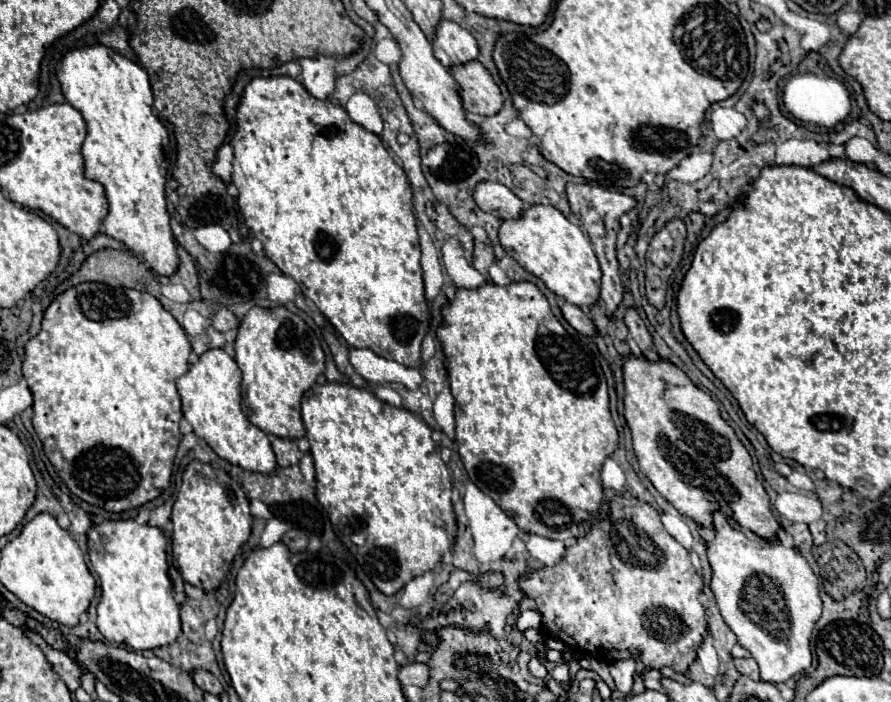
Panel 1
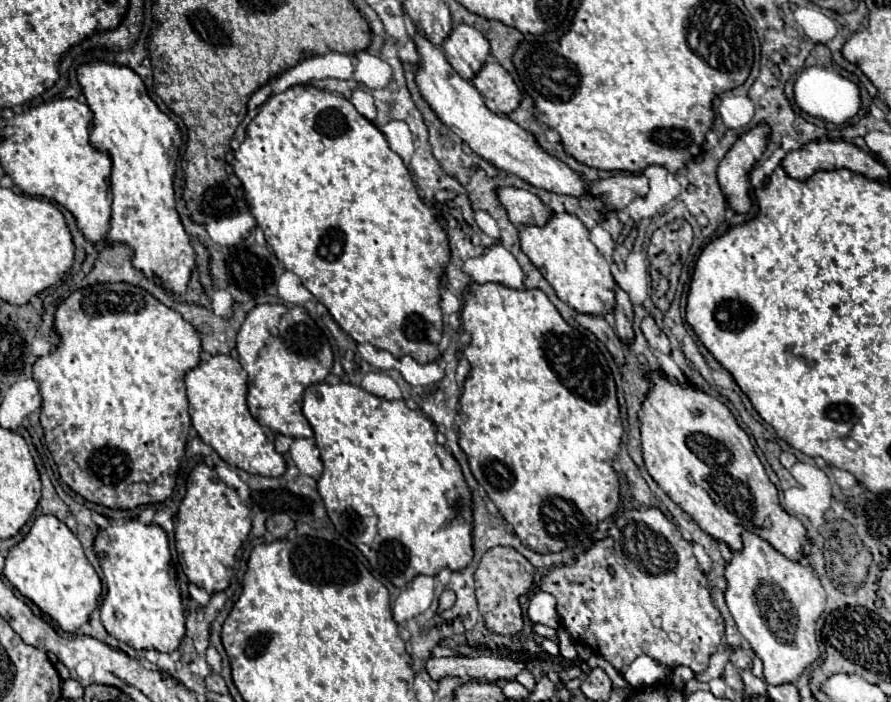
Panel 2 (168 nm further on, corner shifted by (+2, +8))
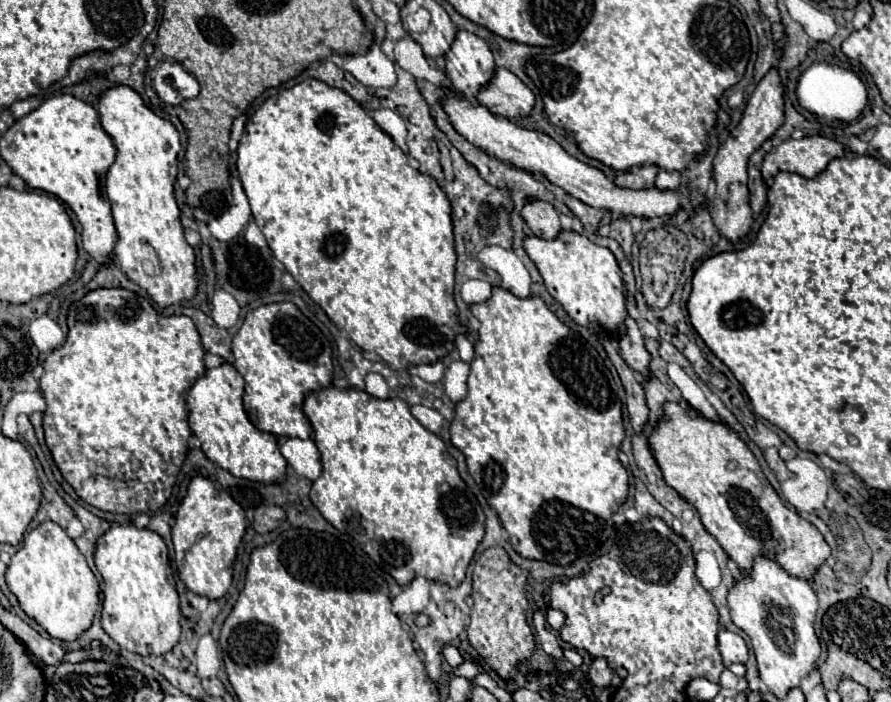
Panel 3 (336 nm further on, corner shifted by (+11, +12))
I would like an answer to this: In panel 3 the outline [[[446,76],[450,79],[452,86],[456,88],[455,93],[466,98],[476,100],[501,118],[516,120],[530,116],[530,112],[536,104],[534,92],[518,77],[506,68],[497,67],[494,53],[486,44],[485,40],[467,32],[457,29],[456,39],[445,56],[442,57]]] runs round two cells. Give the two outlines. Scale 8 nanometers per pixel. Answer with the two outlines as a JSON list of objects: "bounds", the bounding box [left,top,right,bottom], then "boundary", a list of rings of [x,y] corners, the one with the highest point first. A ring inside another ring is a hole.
[{"bounds":[442,29,497,100],"boundary":[[[457,29],[456,39],[442,60],[446,61],[443,68],[456,88],[455,93],[473,100],[488,86],[497,67],[494,53],[485,40],[464,29]]]},{"bounds":[475,67,536,120],"boundary":[[[496,67],[488,86],[475,96],[477,103],[501,118],[516,120],[530,116],[536,104],[534,92],[506,68]]]}]

